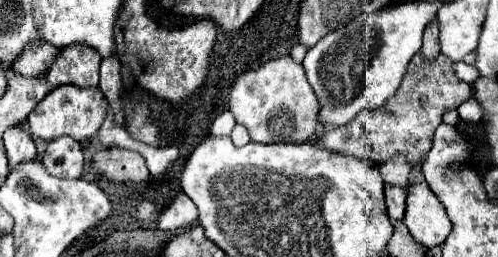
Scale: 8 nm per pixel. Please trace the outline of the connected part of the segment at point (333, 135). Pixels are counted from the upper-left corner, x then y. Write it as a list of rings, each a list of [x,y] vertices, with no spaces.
[[[417,53],[407,65],[401,87],[385,101],[383,107],[361,111],[345,127],[323,125],[323,135],[317,139],[317,143],[329,151],[353,155],[375,165],[387,163],[399,153],[407,159],[409,165],[417,165],[423,163],[431,149],[435,127],[441,125],[441,115],[447,109],[457,109],[467,99],[469,85],[455,77],[451,59],[439,55],[433,63],[429,63],[421,53]]]

